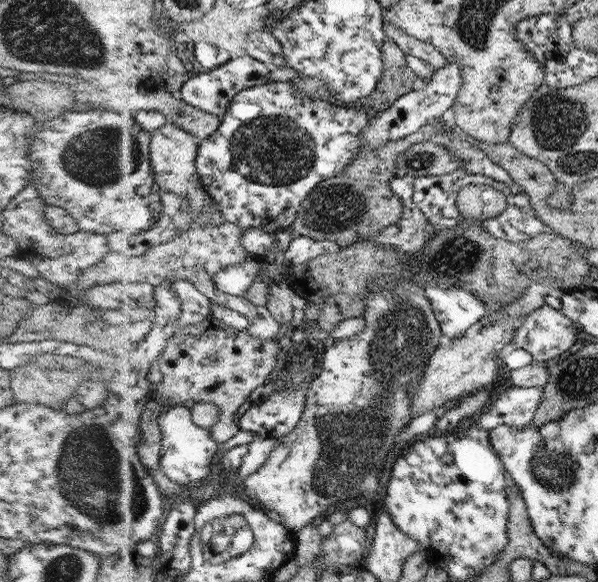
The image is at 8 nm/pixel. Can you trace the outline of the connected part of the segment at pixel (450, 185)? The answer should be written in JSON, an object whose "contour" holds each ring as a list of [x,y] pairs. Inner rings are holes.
{"contour":[[[460,169],[445,175],[418,177],[412,181],[415,187],[412,200],[437,230],[456,226],[464,219],[456,206],[458,193],[473,179],[477,177]]]}

